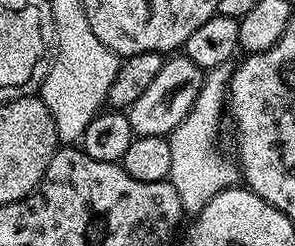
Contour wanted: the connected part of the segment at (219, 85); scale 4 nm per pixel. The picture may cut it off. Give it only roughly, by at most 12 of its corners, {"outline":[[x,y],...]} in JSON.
{"outline":[[226,66],[206,72],[193,109],[170,133],[169,182],[194,217],[236,186],[215,152],[225,123]]}

